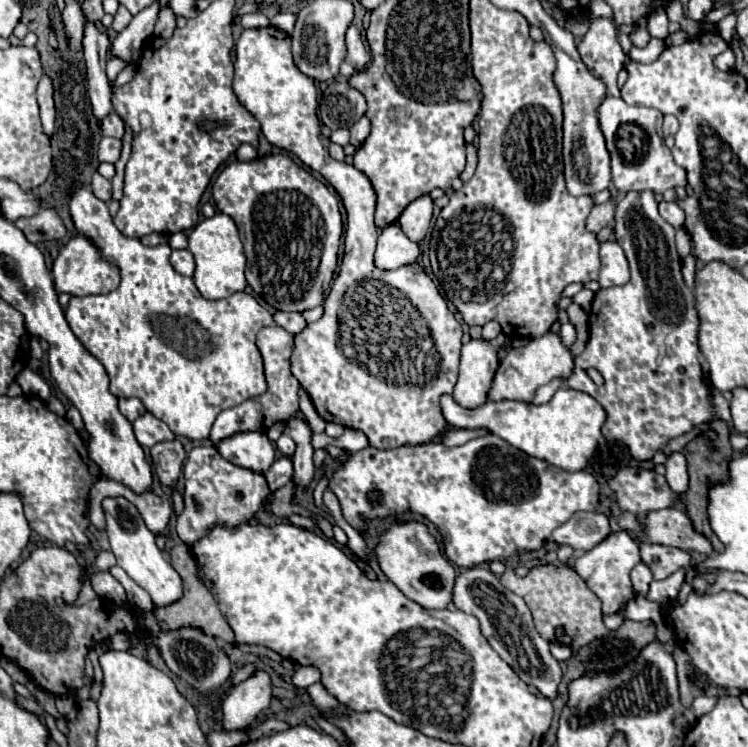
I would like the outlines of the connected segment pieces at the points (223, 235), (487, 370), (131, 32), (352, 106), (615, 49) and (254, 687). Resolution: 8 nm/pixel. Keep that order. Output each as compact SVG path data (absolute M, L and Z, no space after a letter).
M216 212L212 218L202 220L198 226L192 228L192 232L188 236L188 244L190 244L188 250L192 252L192 256L196 260L194 282L204 298L220 300L220 298L226 298L226 296L246 288L244 246L238 236L236 224L234 224L234 220L230 220L230 216Z
M498 334L494 340L470 340L462 346L460 376L452 394L460 406L476 408L486 402L494 372L500 364L498 352L510 346L512 342L504 334Z
M154 2L152 6L138 12L128 28L118 34L118 38L112 42L112 54L124 60L130 60L132 50L140 50L144 46L144 40L148 40L154 32L154 26L158 22L158 14L162 10L160 2Z
M334 80L324 90L318 112L330 130L352 128L366 114L366 100L348 82Z
M594 18L586 36L578 44L578 52L590 74L606 84L608 94L620 96L616 76L626 62L626 54L616 40L616 24L608 18Z
M258 670L244 682L236 684L228 698L222 702L224 728L226 730L246 730L256 720L256 716L270 706L272 682L268 672Z

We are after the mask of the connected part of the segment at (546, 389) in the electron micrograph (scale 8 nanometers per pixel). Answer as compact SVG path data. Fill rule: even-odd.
M556 378L556 380L548 382L546 386L538 388L538 392L536 392L536 398L534 398L532 402L534 402L534 404L544 404L544 402L548 402L548 400L554 396L554 392L560 388L560 384L562 384L562 378Z

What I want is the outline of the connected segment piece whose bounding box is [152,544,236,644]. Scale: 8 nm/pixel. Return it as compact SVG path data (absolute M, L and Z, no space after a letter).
M176 544L172 550L170 550L170 562L172 566L178 570L180 578L182 578L182 586L184 586L184 594L180 600L168 604L168 606L160 606L160 608L154 608L154 616L156 616L156 622L162 630L176 630L176 628L182 628L182 626L196 626L196 628L202 628L206 634L210 636L216 636L216 638L222 638L230 644L236 644L234 642L234 634L230 630L230 626L226 624L226 620L222 618L220 610L218 610L218 604L212 596L212 592L208 590L208 586L202 582L200 578L200 572L198 572L198 564L194 560L194 554L190 552L190 548L186 544Z

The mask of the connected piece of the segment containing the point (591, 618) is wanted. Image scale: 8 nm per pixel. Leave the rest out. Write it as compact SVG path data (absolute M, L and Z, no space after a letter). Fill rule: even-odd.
M538 564L534 568L530 568L530 572L524 578L518 578L514 574L514 570L508 566L506 572L500 576L502 584L512 590L514 594L522 596L524 602L528 604L532 616L534 616L534 626L538 630L538 634L548 640L554 642L556 640L556 630L562 628L566 636L570 636L568 648L572 652L578 652L582 646L590 644L592 640L596 640L598 636L604 636L608 630L602 622L602 610L600 610L600 600L594 592L590 592L586 588L586 582L574 572L574 568L562 564L562 566L554 566L554 564Z

